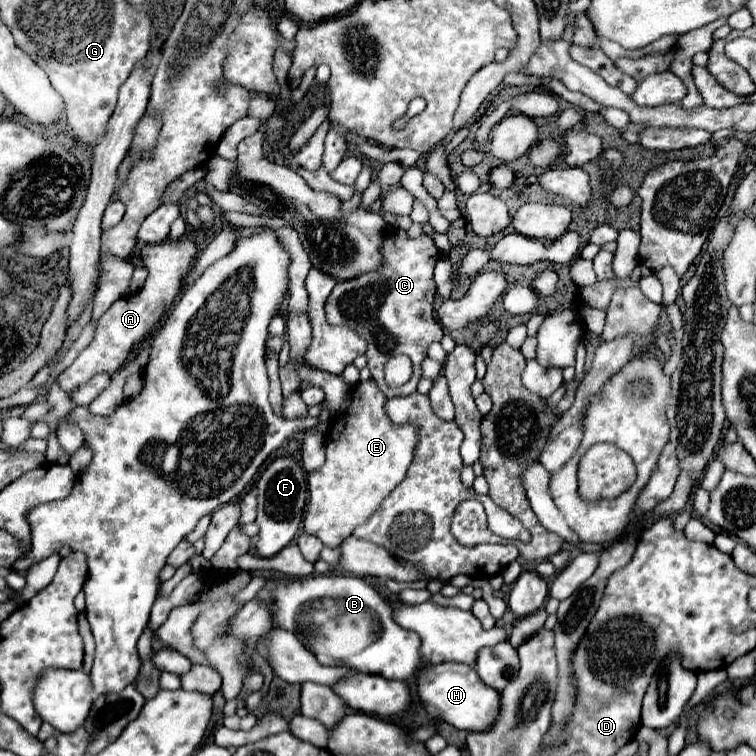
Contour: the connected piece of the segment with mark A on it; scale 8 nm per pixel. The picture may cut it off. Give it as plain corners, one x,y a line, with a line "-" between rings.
186,239
166,241
160,245
146,245
142,249
142,263
148,269
148,279
144,287
134,295
114,301
112,307
102,315
102,319
96,325
92,343
78,355
78,359
74,359
74,363
64,373
60,373
60,387
66,393
74,391
96,373
112,375
122,367
122,363
130,357
132,349
150,335
156,323
160,323
164,311
172,305
176,295
180,293
182,279
188,273
196,251
198,251
196,243

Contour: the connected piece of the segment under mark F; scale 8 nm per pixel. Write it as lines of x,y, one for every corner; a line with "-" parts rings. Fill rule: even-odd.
278,457
262,471
256,489
258,489
256,523
260,525
260,541
256,543
256,551
260,557
274,557
294,539
300,527
302,511
306,505
306,475
296,457

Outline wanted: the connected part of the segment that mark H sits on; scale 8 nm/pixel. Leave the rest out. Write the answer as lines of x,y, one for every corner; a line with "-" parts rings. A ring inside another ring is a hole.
428,663
416,677
416,691
432,719
446,721
464,731
486,731
494,723
500,707
498,693
478,679
474,667
466,667
464,663

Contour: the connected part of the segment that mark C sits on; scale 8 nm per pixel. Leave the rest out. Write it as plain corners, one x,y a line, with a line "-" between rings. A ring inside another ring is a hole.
388,235
384,241
382,269
358,279
338,283
326,301
326,319
330,325
344,325
358,331
368,341
368,369
380,391
390,397
406,397
416,391
420,381
420,363
426,357
430,343
444,337
442,327
434,321
434,295
436,285
432,279
434,265
440,257
436,245
428,235
418,239
398,239
-
408,355
412,359
412,377
406,385
392,389
384,381
384,365
390,357

